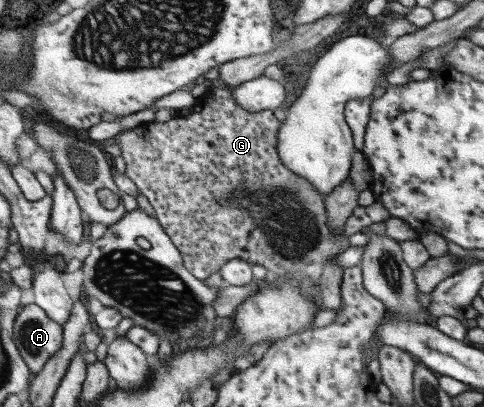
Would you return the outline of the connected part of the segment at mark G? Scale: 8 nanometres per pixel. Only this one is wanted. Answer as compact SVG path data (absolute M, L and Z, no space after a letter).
M215 84L206 95L196 101L187 117L178 116L166 123L152 122L144 126L122 131L121 134L118 133L116 135L115 144L120 147L125 160L124 172L138 185L142 194L148 198L150 204L155 209L155 216L167 230L175 245L180 249L187 269L192 271L192 274L195 274L196 278L202 281L206 280L214 272L219 272L228 262L241 259L252 264L259 264L265 267L269 274L272 272L272 275L275 276L290 274L291 277L299 280L302 286L302 294L306 295L311 301L314 301L321 310L337 309L343 306L342 286L343 278L345 277L345 268L340 266L340 264L336 264L334 259L350 248L350 236L352 234L362 233L363 229L370 226L370 224L383 222L383 220L389 219L392 216L374 199L372 204L368 206L356 206L354 212L352 212L352 216L348 218L347 223L344 225L343 233L335 235L329 222L327 197L307 178L296 174L290 167L287 167L283 163L283 158L280 156L279 151L280 126L282 126L282 122L276 118L276 114L272 110L264 110L258 113L246 111L243 106L240 106L236 102L232 87Z

